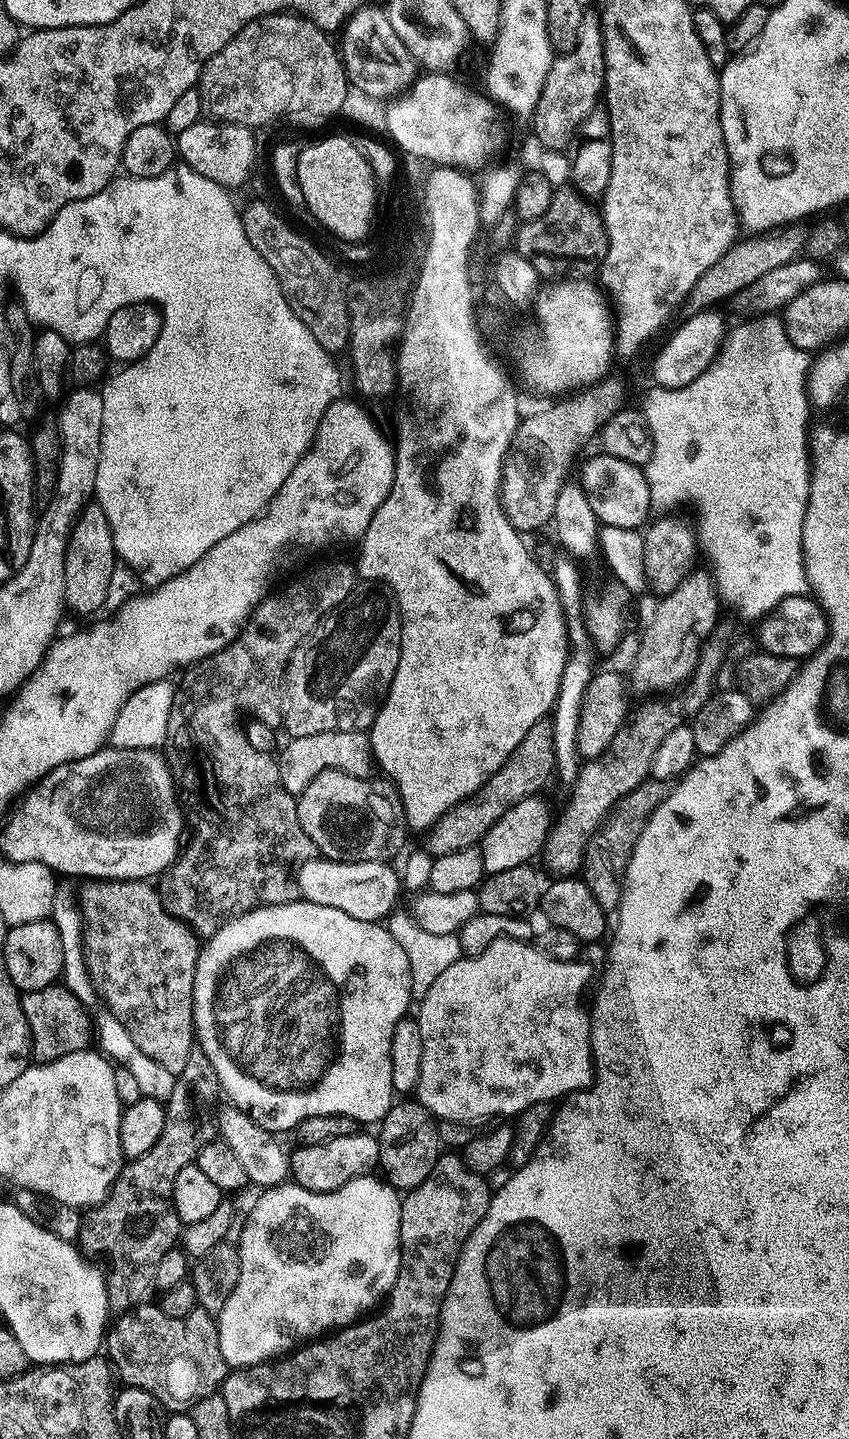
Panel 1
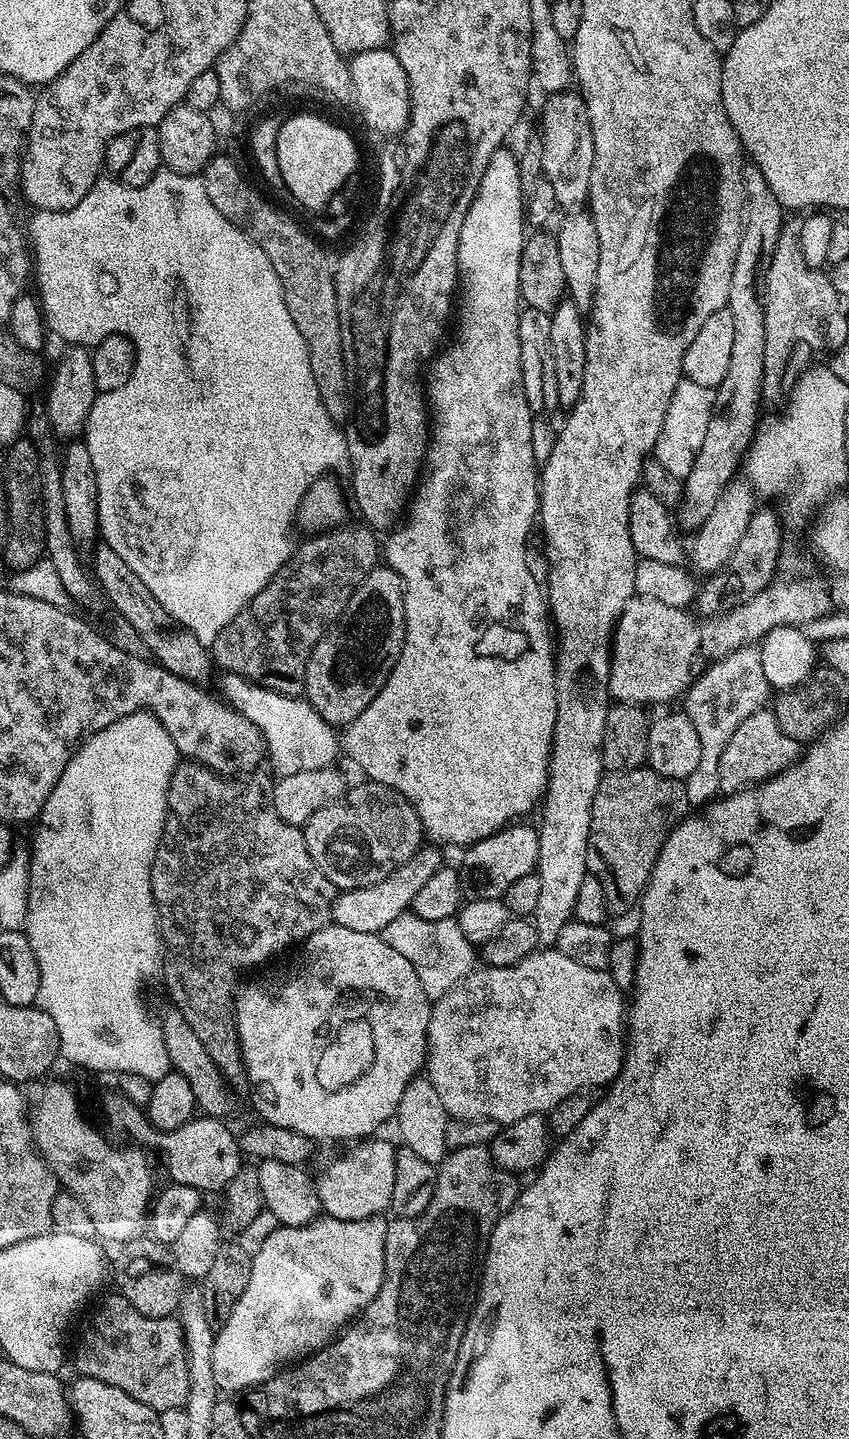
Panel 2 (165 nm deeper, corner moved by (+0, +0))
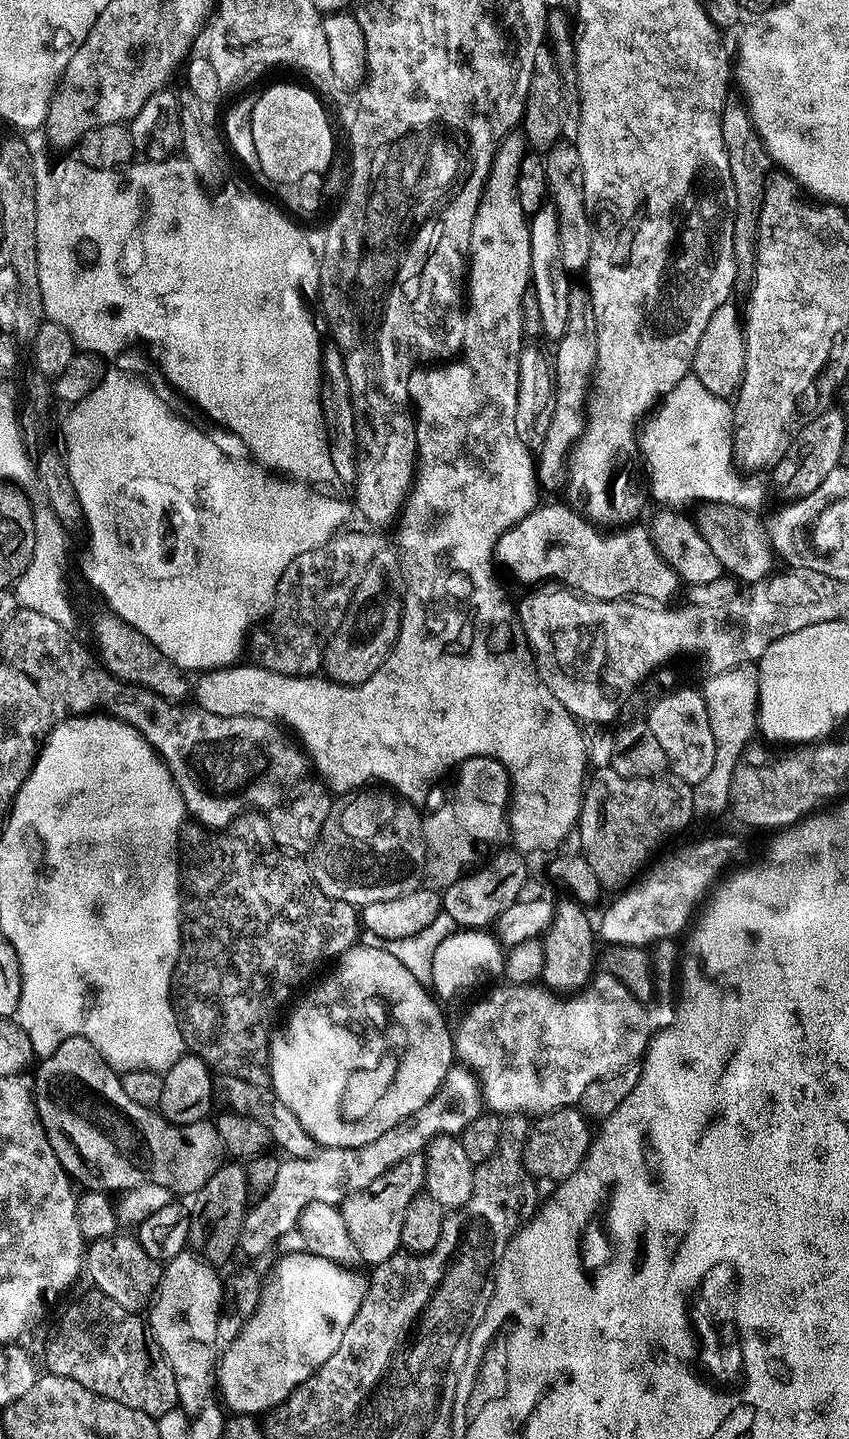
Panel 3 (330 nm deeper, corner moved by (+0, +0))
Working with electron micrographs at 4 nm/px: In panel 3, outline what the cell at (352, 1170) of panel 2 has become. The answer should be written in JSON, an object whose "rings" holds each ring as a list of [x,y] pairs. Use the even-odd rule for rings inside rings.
{"rings":[[[417,1154],[398,1162],[393,1168],[386,1170],[386,1174],[370,1182],[370,1186],[350,1194],[339,1205],[342,1222],[346,1222],[346,1230],[350,1230],[350,1238],[354,1238],[354,1246],[360,1252],[363,1263],[375,1266],[401,1251],[400,1235],[407,1208],[423,1188],[424,1158]]]}

